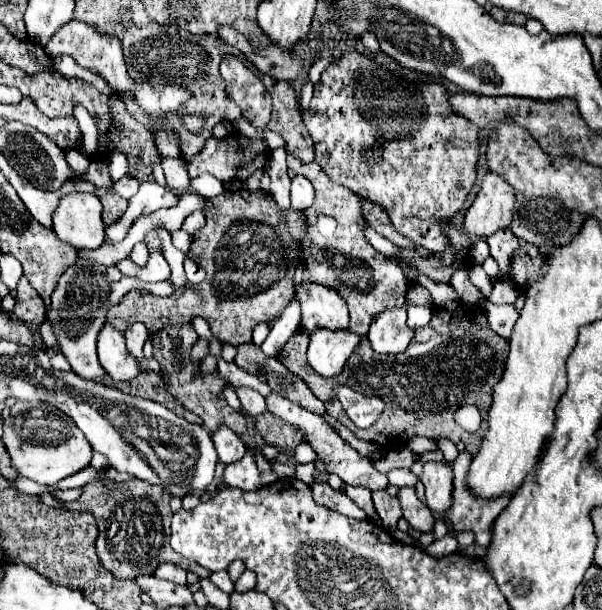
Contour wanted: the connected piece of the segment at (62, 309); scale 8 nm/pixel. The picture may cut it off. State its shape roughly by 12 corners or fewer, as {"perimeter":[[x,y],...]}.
{"perimeter":[[77,261],[59,279],[47,323],[83,379],[97,379],[107,311],[143,281],[109,281]]}

